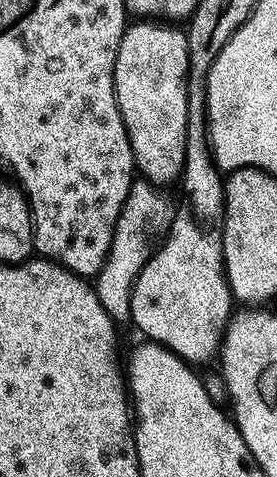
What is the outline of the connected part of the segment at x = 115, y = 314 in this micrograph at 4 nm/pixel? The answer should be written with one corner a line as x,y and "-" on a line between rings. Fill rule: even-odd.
145,178
135,179
130,193
126,199
126,205
122,208
120,218
114,227
114,238
110,253
106,256
106,262
102,271
96,277
96,288
100,302
104,310
116,322
125,321
130,314
130,295
134,289
138,275
152,255
150,248
150,207
154,204
154,192
149,180

